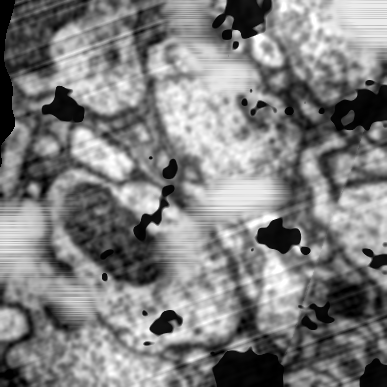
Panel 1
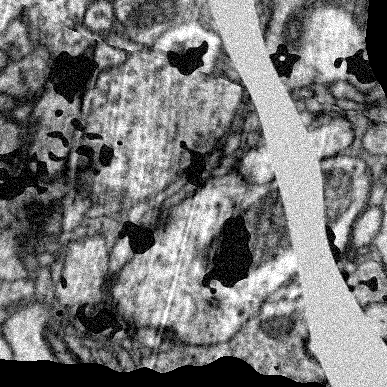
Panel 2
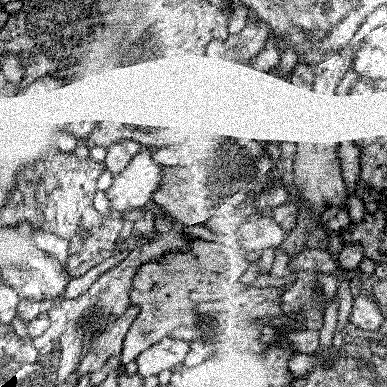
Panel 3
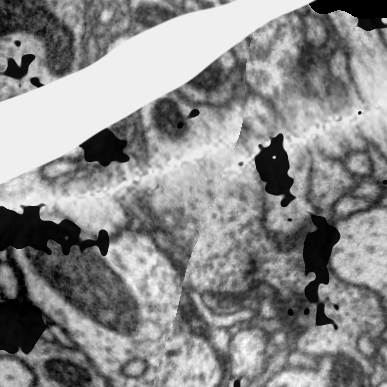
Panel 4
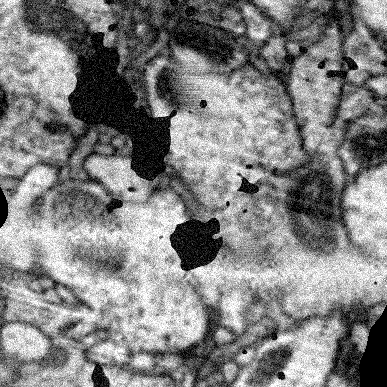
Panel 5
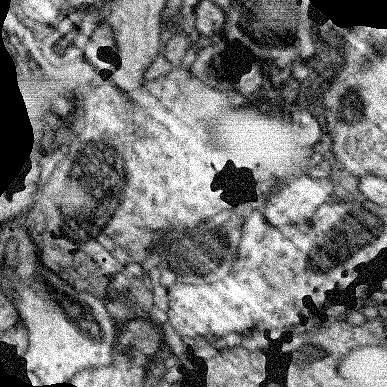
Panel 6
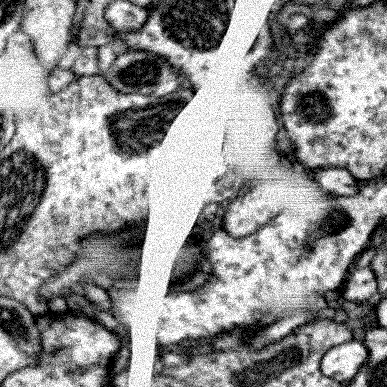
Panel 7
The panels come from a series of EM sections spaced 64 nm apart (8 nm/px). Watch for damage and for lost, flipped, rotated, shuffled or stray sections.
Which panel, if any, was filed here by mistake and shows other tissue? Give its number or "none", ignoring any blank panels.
3

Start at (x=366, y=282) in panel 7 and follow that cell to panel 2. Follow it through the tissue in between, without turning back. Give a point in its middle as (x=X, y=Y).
(x=367, y=227)

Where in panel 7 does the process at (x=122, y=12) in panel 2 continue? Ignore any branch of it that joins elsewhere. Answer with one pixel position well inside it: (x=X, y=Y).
(x=124, y=17)

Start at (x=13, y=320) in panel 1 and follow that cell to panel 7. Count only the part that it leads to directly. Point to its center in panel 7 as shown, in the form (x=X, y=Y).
(x=341, y=362)

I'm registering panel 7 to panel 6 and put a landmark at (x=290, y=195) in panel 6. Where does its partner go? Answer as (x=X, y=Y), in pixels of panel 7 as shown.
(x=256, y=197)

